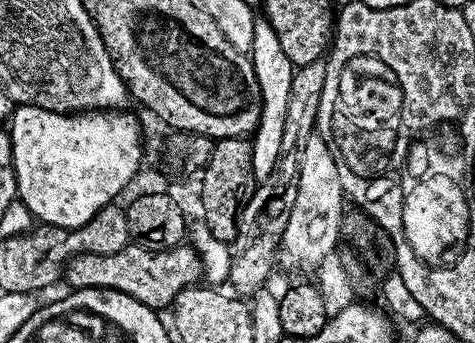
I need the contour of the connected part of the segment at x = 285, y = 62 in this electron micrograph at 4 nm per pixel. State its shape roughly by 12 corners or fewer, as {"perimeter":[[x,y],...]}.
{"perimeter":[[255,23],[254,64],[262,99],[252,133],[255,181],[273,174],[295,66],[272,26]]}

